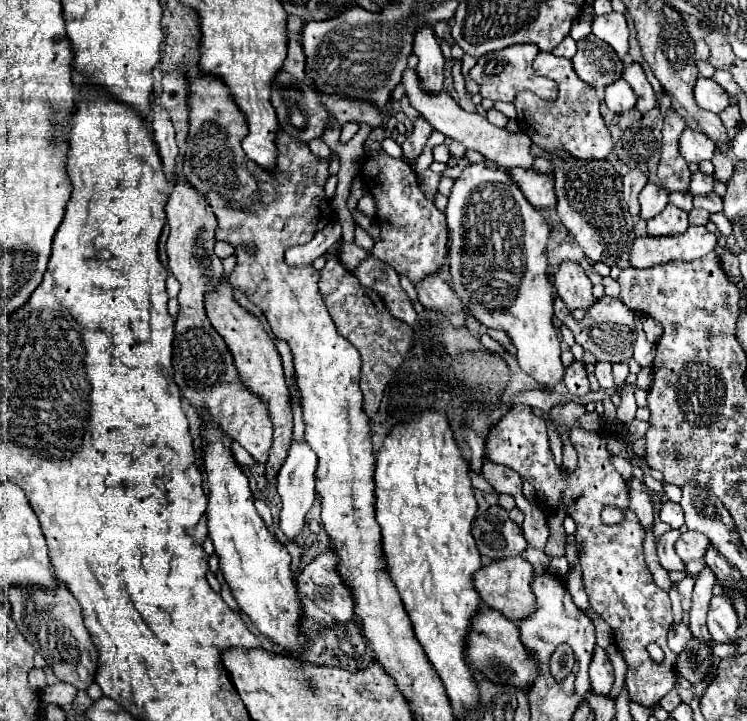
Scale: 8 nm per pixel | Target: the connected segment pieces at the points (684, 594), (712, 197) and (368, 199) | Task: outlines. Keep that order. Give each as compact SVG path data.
M685 577L683 581L677 583L677 589L681 593L681 603L683 603L683 611L689 613L691 609L691 591L693 591L693 579L691 577Z
M709 193L709 195L695 197L695 199L693 199L693 205L695 205L695 207L701 207L701 209L707 209L707 211L711 211L711 213L723 211L723 199L721 199L717 193Z
M365 193L361 199L359 199L359 205L357 205L357 211L367 215L367 217L373 217L375 215L375 201L369 193Z

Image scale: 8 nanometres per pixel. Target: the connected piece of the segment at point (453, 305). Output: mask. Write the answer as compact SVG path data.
M437 273L427 277L425 281L421 281L417 285L417 293L419 293L419 301L425 309L445 315L453 327L465 327L467 313L463 309L463 303L457 299L451 285L447 281L443 281Z

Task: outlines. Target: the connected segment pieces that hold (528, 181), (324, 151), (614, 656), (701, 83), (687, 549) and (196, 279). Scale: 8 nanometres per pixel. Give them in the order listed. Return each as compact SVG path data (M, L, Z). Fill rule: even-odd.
M521 167L509 169L509 173L515 179L515 183L521 187L525 197L535 207L555 207L557 205L555 187L549 175L533 171L533 169L521 169Z
M313 139L313 141L309 141L309 149L311 149L311 153L317 155L319 159L327 159L329 153L331 153L331 149L323 143L323 139Z
M611 644L606 649L607 655L614 667L614 676L615 680L612 686L611 691L609 692L609 697L613 697L616 699L616 697L621 692L623 683L625 682L625 677L627 673L627 664L624 660L624 657L617 646L614 644Z
M699 77L695 83L695 101L701 109L711 111L719 115L725 107L729 107L729 95L721 85L717 85L713 79Z
M695 531L683 533L675 543L675 551L685 563L693 559L703 559L707 553L707 547L709 547L709 539L703 533L695 533Z
M175 175L175 185L165 207L167 223L171 227L167 239L169 269L181 283L181 291L177 295L179 313L173 339L175 383L195 409L207 407L211 417L231 439L239 441L257 463L265 463L273 439L271 419L267 417L267 401L259 399L253 391L247 391L247 387L243 387L227 343L209 325L203 309L203 295L209 293L223 275L221 259L213 251L215 215L211 211L211 205L203 201L203 195L199 195L199 191L195 191L195 187L185 181L187 179L183 175Z

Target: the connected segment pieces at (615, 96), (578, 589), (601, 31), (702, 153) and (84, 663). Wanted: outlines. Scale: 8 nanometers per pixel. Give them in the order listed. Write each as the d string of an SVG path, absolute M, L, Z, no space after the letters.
M619 79L611 85L607 85L607 89L605 89L605 105L613 113L625 113L625 111L633 109L635 101L637 101L637 97L625 79Z
M575 567L573 573L569 573L569 581L567 581L567 591L571 593L575 605L581 609L581 611L589 611L589 597L583 589L583 583L581 583L581 573L579 573L579 567Z
M607 13L607 15L595 17L593 33L597 39L609 43L621 61L627 57L627 53L629 53L629 27L627 27L623 13Z
M685 129L679 141L679 151L687 163L701 163L701 161L711 161L715 153L715 143L707 139L703 133Z
M59 583L55 591L37 587L9 587L7 597L17 629L35 647L35 651L45 657L55 677L63 683L75 685L79 691L85 691L95 681L99 657L97 647L93 647L89 631L83 625L81 607L71 591L63 583Z

